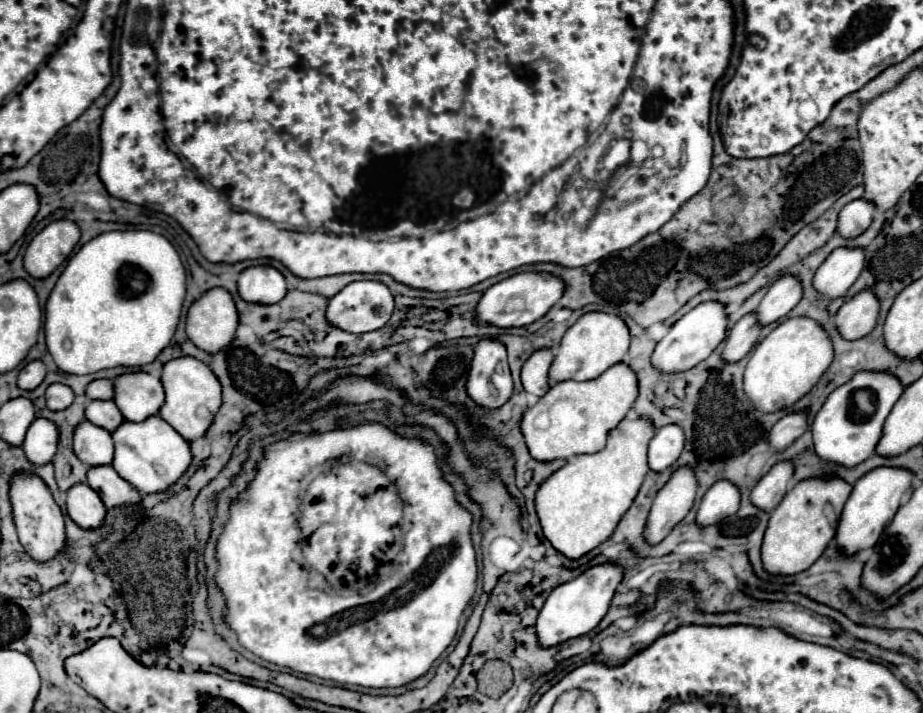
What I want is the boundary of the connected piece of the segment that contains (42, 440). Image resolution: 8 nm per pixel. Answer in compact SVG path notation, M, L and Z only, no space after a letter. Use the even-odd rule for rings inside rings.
M36 418L30 424L30 430L22 446L26 458L34 466L48 464L56 454L56 446L58 446L58 428L54 426L54 422L46 418Z

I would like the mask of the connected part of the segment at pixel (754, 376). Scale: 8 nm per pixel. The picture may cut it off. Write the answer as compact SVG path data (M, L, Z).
M790 318L756 344L744 370L744 394L760 412L778 412L806 396L832 362L832 346L826 332L810 318Z

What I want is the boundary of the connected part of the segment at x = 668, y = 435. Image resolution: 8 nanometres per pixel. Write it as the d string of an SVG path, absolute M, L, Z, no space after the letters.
M680 426L658 428L654 438L650 440L648 468L652 472L662 472L662 470L670 468L682 454L682 446L684 446L684 438L682 438Z

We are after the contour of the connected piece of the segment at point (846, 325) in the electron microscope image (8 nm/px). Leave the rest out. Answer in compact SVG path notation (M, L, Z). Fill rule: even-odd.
M862 290L862 294L848 298L834 318L838 334L844 340L864 338L866 334L870 334L870 330L874 330L878 310L880 302L878 298L874 298L874 294L870 294L870 290Z

